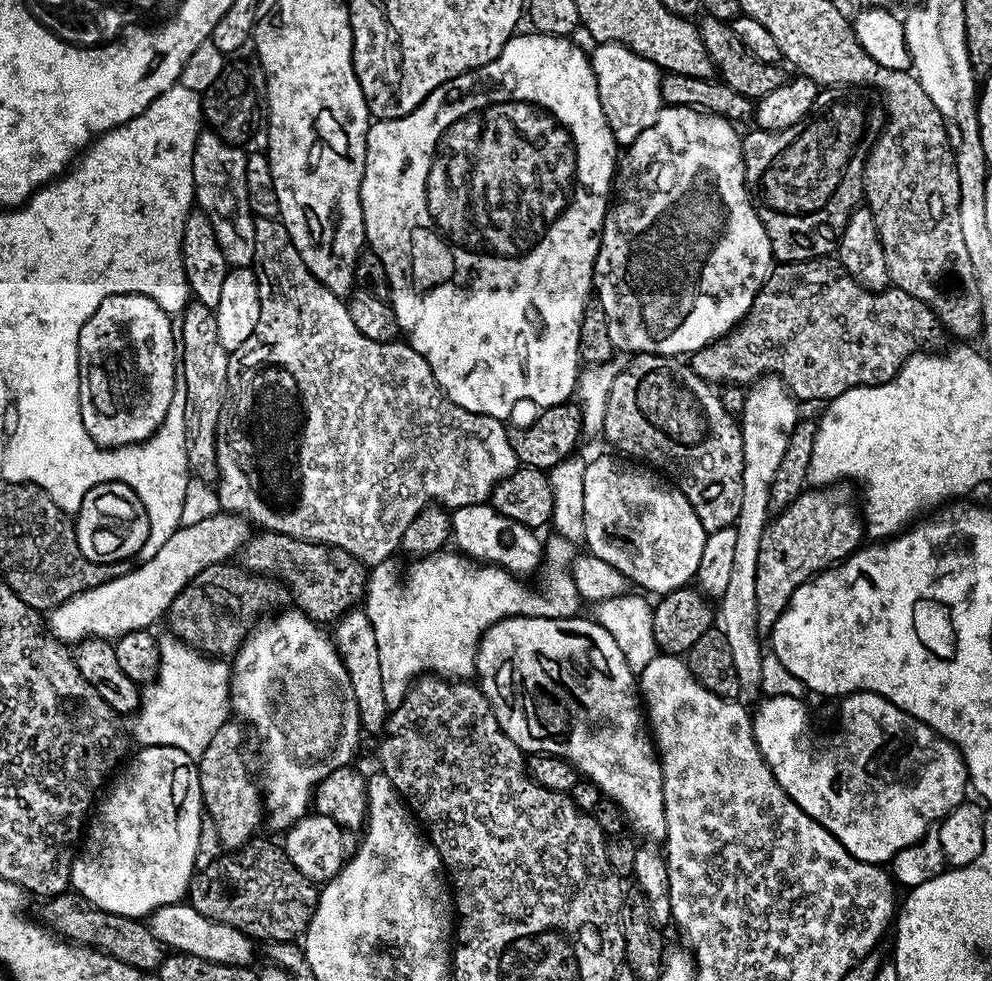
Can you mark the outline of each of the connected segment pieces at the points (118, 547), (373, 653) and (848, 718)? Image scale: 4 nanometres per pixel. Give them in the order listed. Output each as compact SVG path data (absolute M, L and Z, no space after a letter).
M118 482L94 486L82 498L82 506L74 513L78 550L90 562L118 564L128 559L150 540L150 517L143 503L136 499L130 486Z
M349 610L335 621L334 643L342 662L350 674L350 686L354 686L354 702L358 702L360 726L365 733L383 733L390 709L382 691L382 661L378 659L378 642L374 639L374 626L363 610Z
M854 692L840 704L840 729L832 740L812 729L808 708L801 698L769 696L761 699L752 716L752 737L762 758L770 766L778 786L810 818L814 818L854 858L867 864L887 865L906 846L924 837L924 833L949 812L965 803L964 787L969 787L964 757L953 744L939 736L909 712L903 712L876 692Z

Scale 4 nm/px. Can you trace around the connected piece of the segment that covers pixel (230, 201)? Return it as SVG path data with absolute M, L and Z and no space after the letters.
M211 130L201 131L194 146L192 159L194 170L194 186L196 187L195 207L210 218L210 226L214 226L214 238L218 238L218 247L222 250L222 258L226 258L229 269L252 268L254 258L254 226L257 217L252 215L252 208L248 204L246 194L246 152L243 147L228 144Z

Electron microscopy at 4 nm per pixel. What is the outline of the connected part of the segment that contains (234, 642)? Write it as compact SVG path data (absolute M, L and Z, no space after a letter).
M236 562L215 564L206 566L206 570L195 576L178 598L174 598L166 613L167 627L182 643L196 651L212 658L228 658L240 649L248 637L250 623L259 619L261 611L285 609L291 600L287 585L280 579L245 571Z

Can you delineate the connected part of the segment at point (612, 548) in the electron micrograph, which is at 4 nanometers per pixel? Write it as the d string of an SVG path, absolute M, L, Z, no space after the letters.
M611 455L589 459L584 475L583 543L588 544L587 551L610 562L635 587L645 588L640 589L645 593L663 594L685 587L702 562L706 535L694 506L663 475Z

